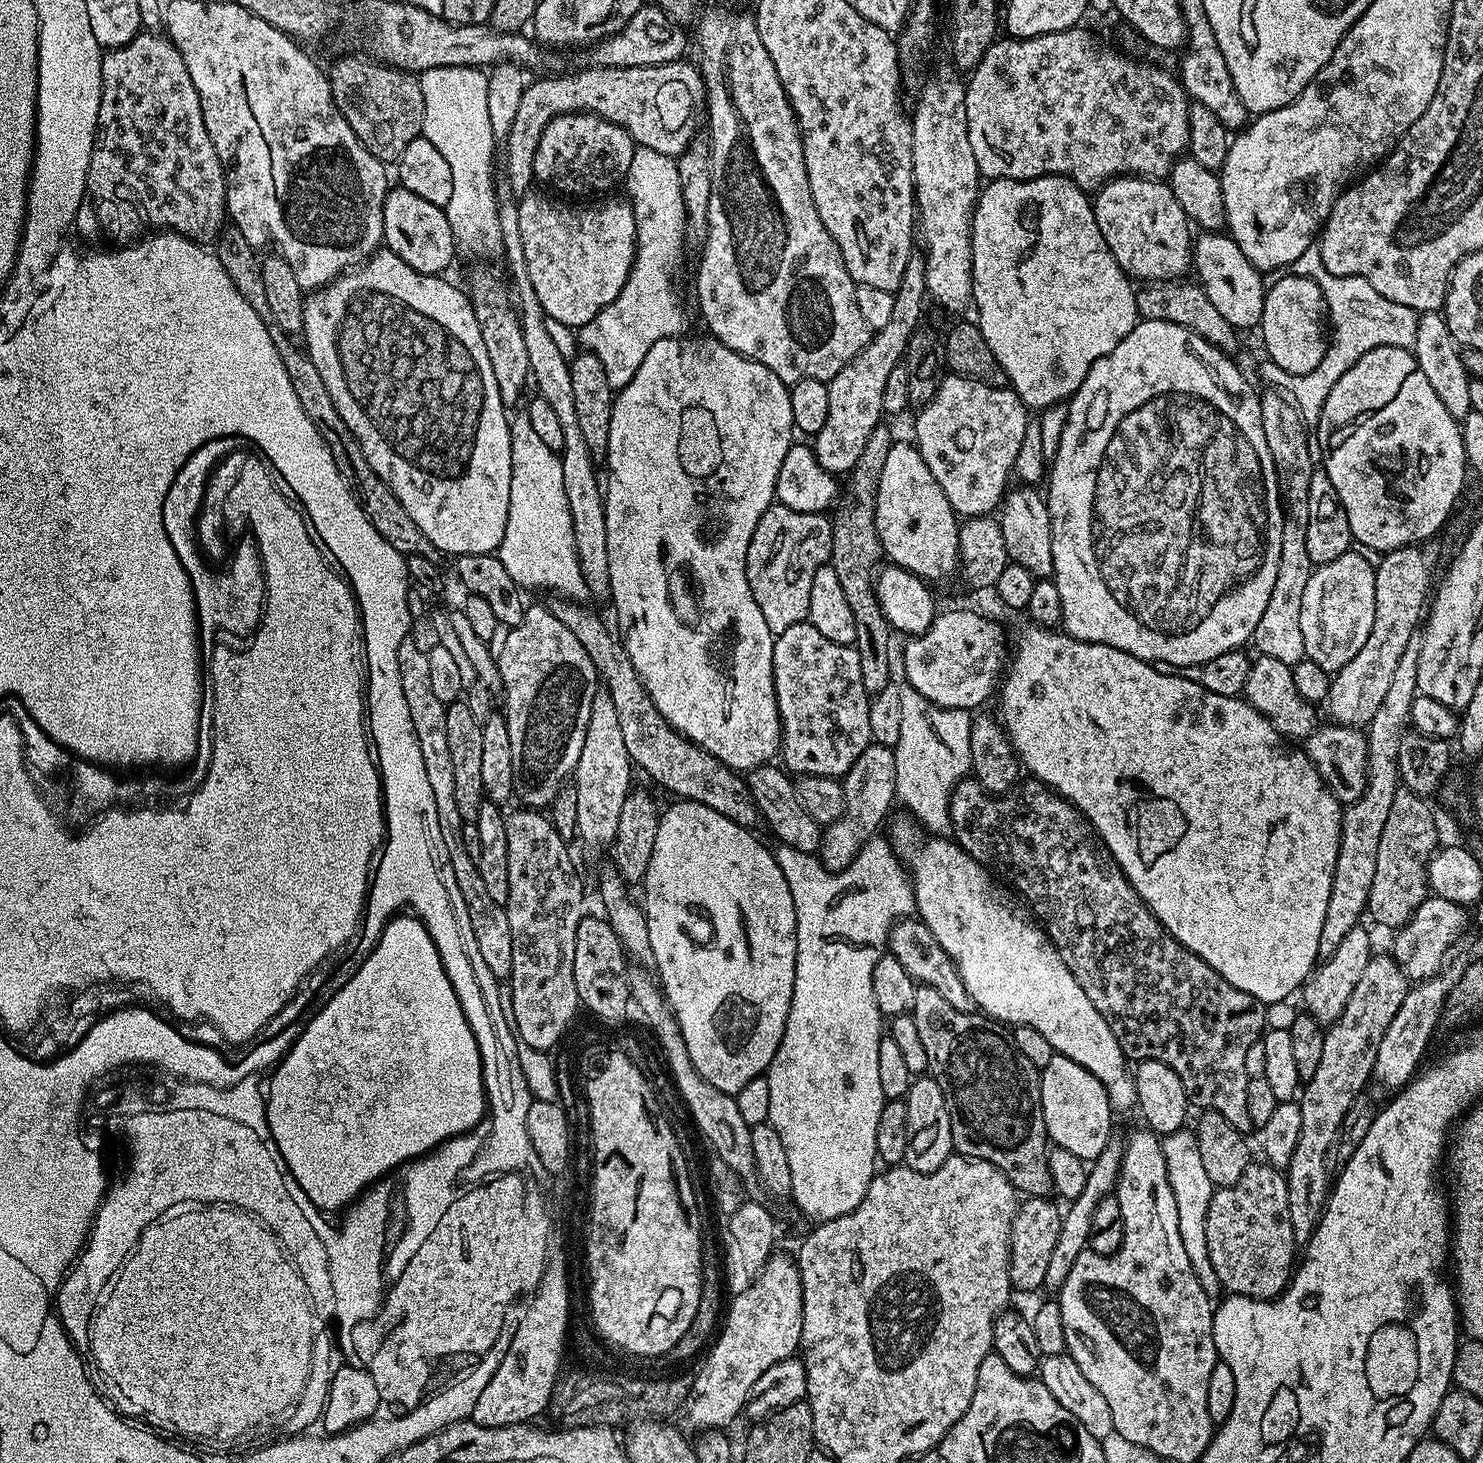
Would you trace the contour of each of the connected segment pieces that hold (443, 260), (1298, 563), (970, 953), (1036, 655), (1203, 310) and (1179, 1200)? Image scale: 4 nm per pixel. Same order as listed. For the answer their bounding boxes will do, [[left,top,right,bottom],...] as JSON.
[[384,186,458,276],[1251,527,1313,666],[890,814,1137,1113],[998,622,1342,1006],[1136,278,1237,354],[1161,1130,1222,1300]]

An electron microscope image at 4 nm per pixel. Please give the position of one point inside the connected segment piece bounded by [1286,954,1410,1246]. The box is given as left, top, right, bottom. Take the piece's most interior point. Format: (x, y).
(1350, 1045)

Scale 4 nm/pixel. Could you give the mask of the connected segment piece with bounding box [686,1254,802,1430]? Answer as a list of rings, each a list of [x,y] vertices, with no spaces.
[[[770,1255],[765,1264],[761,1266],[756,1280],[751,1286],[745,1292],[733,1295],[731,1300],[732,1305],[727,1305],[722,1327],[719,1329],[714,1343],[707,1349],[708,1357],[705,1358],[704,1365],[697,1370],[696,1381],[694,1379],[691,1381],[688,1390],[686,1413],[688,1412],[689,1426],[696,1428],[695,1430],[727,1429],[727,1424],[736,1415],[739,1417],[743,1413],[744,1403],[748,1400],[754,1382],[758,1382],[758,1378],[762,1378],[762,1374],[766,1370],[770,1370],[770,1366],[774,1366],[774,1362],[793,1359],[800,1346],[802,1338],[802,1278],[800,1277],[799,1263],[793,1257],[791,1260],[788,1256]]]

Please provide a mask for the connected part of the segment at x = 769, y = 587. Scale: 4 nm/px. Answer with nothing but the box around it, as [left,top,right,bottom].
[746,502,832,626]

